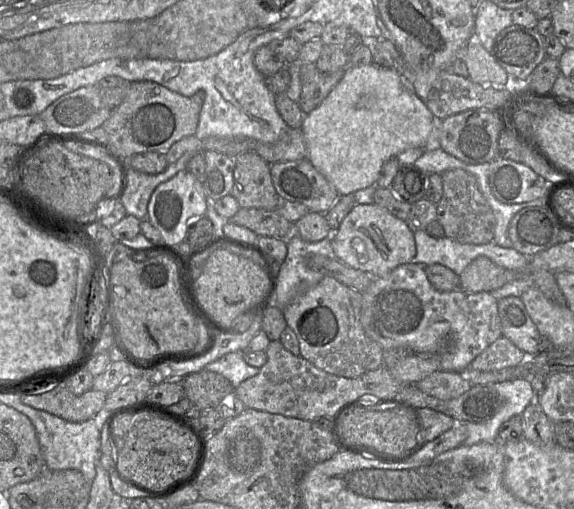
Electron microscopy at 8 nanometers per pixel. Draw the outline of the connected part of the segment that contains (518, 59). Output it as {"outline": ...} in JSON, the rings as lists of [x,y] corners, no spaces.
{"outline":[[[512,24],[497,36],[491,55],[506,71],[528,80],[533,70],[547,57],[544,37],[534,28]]]}

